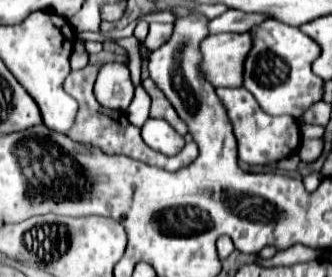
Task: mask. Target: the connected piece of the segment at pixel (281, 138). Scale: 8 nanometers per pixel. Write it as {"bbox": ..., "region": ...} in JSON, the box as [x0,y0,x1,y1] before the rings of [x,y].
{"bbox":[217,87,301,165],"region":[[[245,87],[217,89],[217,95],[221,97],[221,101],[227,109],[227,115],[233,123],[241,161],[245,161],[249,165],[267,165],[267,163],[285,159],[297,151],[297,147],[301,143],[301,133],[299,133],[299,123],[293,117],[289,117],[289,115],[281,115],[281,117],[265,115],[261,111],[261,107],[257,107],[257,101],[253,99],[253,95],[249,95],[249,91],[245,91]]]}

